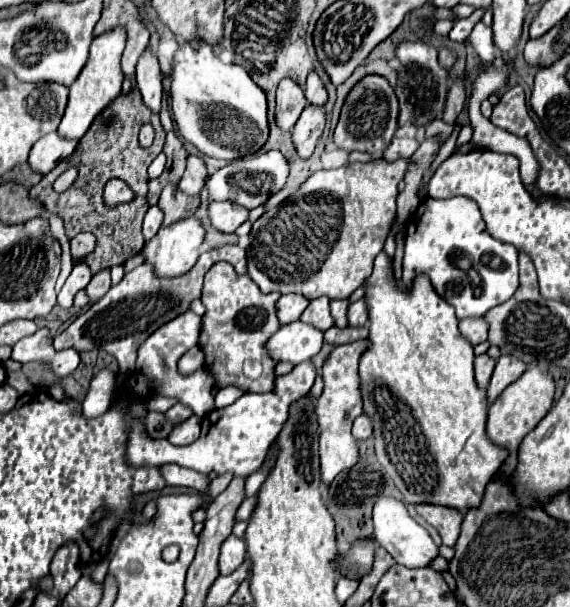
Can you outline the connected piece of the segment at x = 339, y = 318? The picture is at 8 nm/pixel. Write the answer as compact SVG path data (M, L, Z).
M334 299L330 303L330 309L332 309L332 317L336 321L336 327L346 327L348 325L348 317L346 317L346 311L348 311L348 305L350 301L348 299Z

